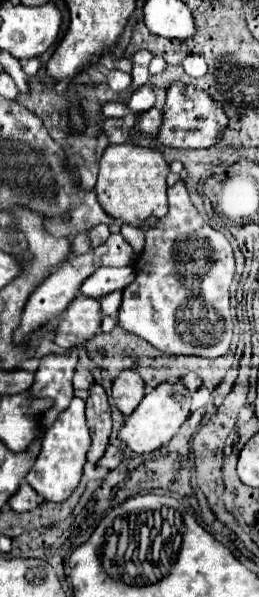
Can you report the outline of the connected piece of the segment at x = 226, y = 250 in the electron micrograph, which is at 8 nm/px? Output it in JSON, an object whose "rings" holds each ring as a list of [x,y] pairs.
{"rings":[[[184,182],[168,188],[168,214],[158,218],[154,226],[142,222],[140,228],[146,234],[144,250],[134,264],[136,280],[122,292],[122,304],[118,310],[120,326],[132,334],[138,334],[166,354],[194,354],[208,358],[226,354],[232,340],[230,282],[234,276],[234,252],[228,238],[204,222],[200,212],[190,202]]]}

